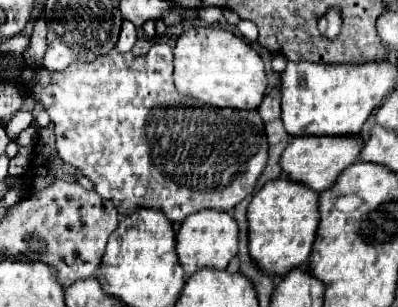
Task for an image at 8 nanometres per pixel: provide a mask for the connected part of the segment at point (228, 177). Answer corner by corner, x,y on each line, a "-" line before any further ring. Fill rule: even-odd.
156,41
156,43
152,43
150,51
146,55
140,55
140,57
134,57
132,53
110,51
106,55
100,55
92,63
84,63
84,61
72,63
68,69
64,69
60,73
54,73
52,79
54,81
52,81
50,87
40,87
38,81
36,81
36,75
34,75
32,67
28,67
28,65
24,65
22,67
22,75
18,75
18,81
24,83
28,95
36,97
44,105
44,109
48,111
50,121
54,125
56,149
58,149
60,159
64,163
76,167
86,177
90,177
94,181
94,191
98,195
102,195
104,199
110,199
116,205
118,213
122,213
122,215
134,213
136,207
152,207
152,209
164,211
164,215
172,223
182,223
190,213
196,213
196,211
202,211
202,209
224,209
224,211
230,211
244,197
248,197
254,191
256,181
258,181
258,177
262,175
262,171
266,167
266,161
268,161
268,141
266,141
264,121
258,115
258,111
256,109
250,109
250,111
246,111
246,109
218,109
218,107
202,105
196,99
190,99
186,95
180,95
176,91
174,83
172,83
172,47
168,43

